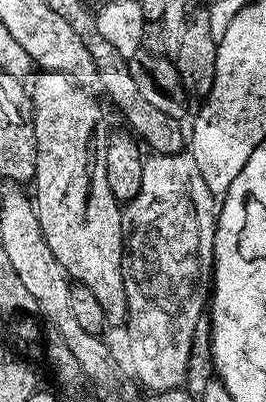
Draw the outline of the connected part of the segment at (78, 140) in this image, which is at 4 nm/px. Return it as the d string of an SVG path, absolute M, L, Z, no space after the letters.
M45 71L37 72L35 77L36 82L32 85L32 109L30 108L32 126L36 136L36 176L34 178L36 197L34 193L34 208L40 220L42 235L46 239L50 251L54 251L54 259L58 259L58 263L62 263L62 267L68 272L69 278L73 282L90 287L90 291L94 291L98 303L102 303L105 322L109 326L123 326L128 315L126 287L124 286L124 277L120 273L120 268L124 262L124 236L122 235L122 219L120 218L121 206L114 199L114 195L110 195L110 187L106 183L106 143L110 132L109 126L104 126L104 113L100 110L99 103L88 94L91 92L87 88L77 85L72 78L67 77L64 73L47 73Z

